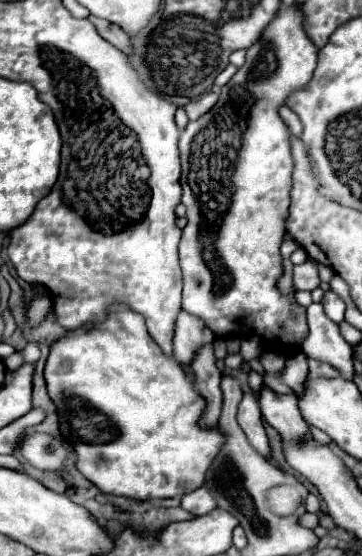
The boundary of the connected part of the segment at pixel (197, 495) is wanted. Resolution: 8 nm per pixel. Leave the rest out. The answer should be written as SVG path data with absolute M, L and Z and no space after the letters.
M200 487L200 489L182 497L182 507L186 511L190 511L192 515L206 515L216 509L216 501L214 501L214 497L210 497L208 489Z

